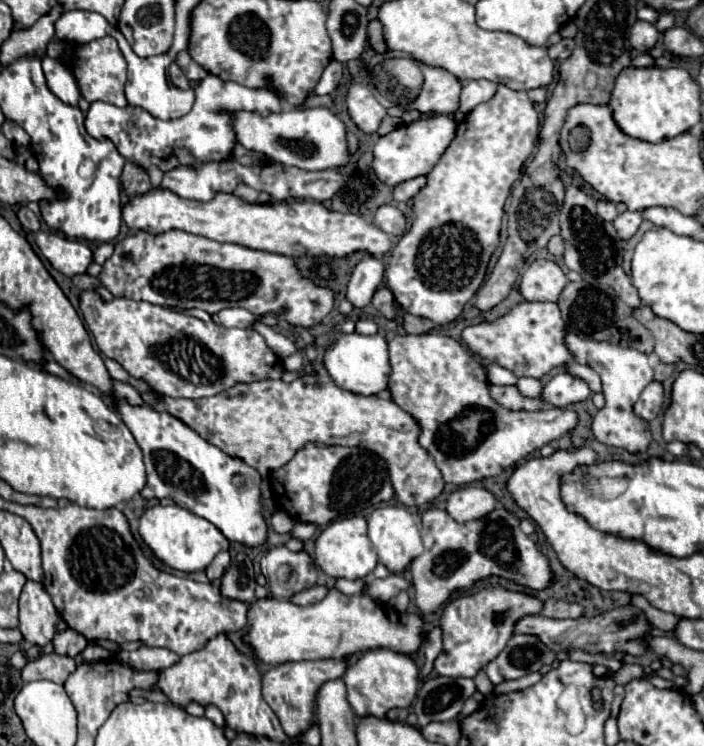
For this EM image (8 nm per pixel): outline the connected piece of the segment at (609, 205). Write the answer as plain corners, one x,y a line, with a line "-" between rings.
601,200
601,202
597,202
597,214
599,214
603,220
613,222
613,220
615,220
615,216
617,216
617,208
615,208
615,204
613,204
613,202

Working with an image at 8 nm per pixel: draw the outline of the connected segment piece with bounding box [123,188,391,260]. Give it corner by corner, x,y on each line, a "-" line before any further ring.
157,188
149,194
131,198
131,202
123,208
123,220
129,228
145,230
149,234
183,230
217,242
235,242
253,250
275,252
291,258
313,256
341,260
355,252
365,252
375,258
383,258
391,250
389,234
385,234
375,224
365,222
359,214
333,212
327,210
323,204
309,200
249,204
237,198
235,194
219,194
215,196
215,200
199,202

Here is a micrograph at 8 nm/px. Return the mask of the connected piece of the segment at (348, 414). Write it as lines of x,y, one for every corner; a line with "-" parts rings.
325,370
315,376
299,376
289,384
283,380
237,384
219,396
203,400
163,396
163,402
153,404
153,408
171,412
213,446
253,466
263,478
287,464
303,444
317,442
377,452
387,462
397,500
405,506
435,500
445,486
433,456
419,446
421,428
411,414
391,400
341,390

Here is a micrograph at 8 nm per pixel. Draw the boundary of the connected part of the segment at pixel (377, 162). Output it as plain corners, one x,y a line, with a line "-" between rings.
435,114
411,124
403,124
393,132
381,136
373,146
373,164
371,164
377,178
389,186
397,186
415,176
429,174
431,168
439,162
439,158
447,150
447,146
451,144
455,136
455,128
457,128
457,122
451,116

